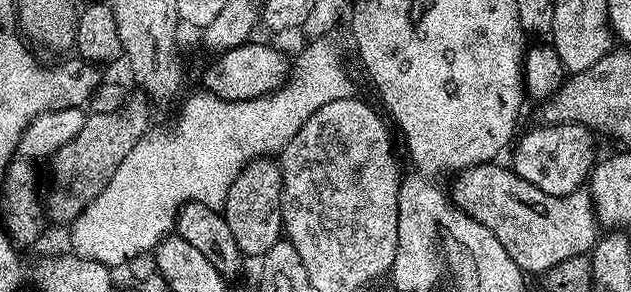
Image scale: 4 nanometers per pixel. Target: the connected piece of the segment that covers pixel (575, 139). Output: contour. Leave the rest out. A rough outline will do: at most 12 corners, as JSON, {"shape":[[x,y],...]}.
{"shape":[[576,122],[540,124],[511,169],[550,196],[589,181],[598,153]]}

